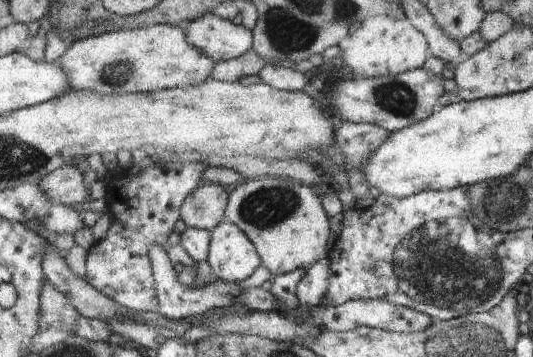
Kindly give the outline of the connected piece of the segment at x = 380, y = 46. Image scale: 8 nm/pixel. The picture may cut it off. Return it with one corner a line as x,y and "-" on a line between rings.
376,16
361,21
360,30
354,32
350,44
344,48
344,60
352,66
354,72
362,74
364,78
377,76
398,76
405,72
418,70
426,58
430,57
429,46
425,35
414,26
408,17
390,18
389,16

